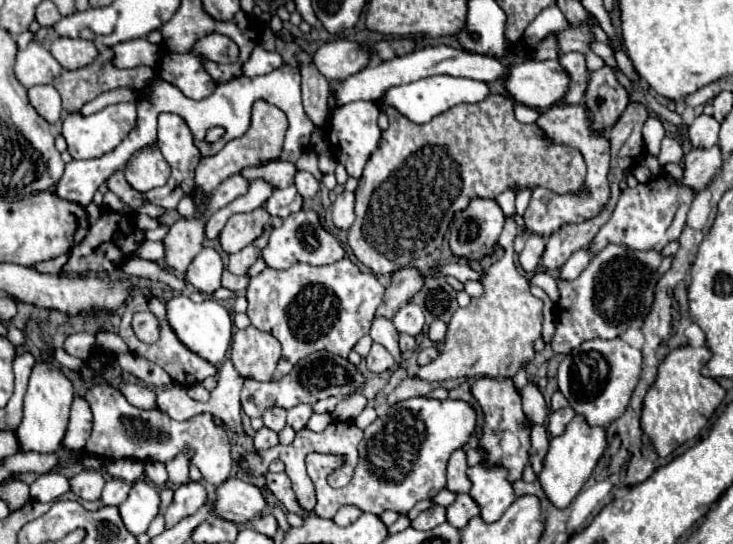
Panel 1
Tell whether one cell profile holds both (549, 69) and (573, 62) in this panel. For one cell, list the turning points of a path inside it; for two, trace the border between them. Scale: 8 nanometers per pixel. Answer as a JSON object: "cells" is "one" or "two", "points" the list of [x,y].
{"cells":"two","points":[[559,59],[560,65],[563,66],[563,68],[567,71],[568,77],[570,77],[571,79],[567,95],[565,96],[563,102]]}

